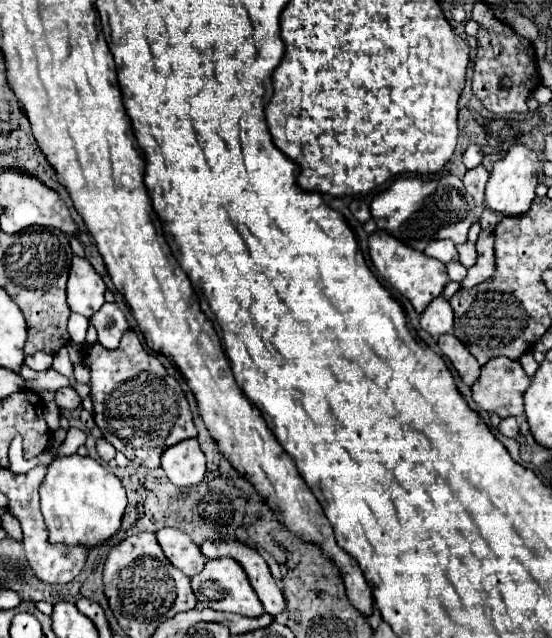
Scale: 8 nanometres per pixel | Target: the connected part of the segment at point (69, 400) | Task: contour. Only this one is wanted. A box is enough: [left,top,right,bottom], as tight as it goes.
[56,388,82,410]

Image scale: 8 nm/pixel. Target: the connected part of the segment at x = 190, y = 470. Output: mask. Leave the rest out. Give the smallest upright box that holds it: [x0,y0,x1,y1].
[162,438,206,486]

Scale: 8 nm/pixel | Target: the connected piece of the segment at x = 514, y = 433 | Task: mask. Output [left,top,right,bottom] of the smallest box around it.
[498,418,518,438]

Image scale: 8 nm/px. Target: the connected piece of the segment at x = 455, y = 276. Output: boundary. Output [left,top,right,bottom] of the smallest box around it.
[446,262,466,282]

